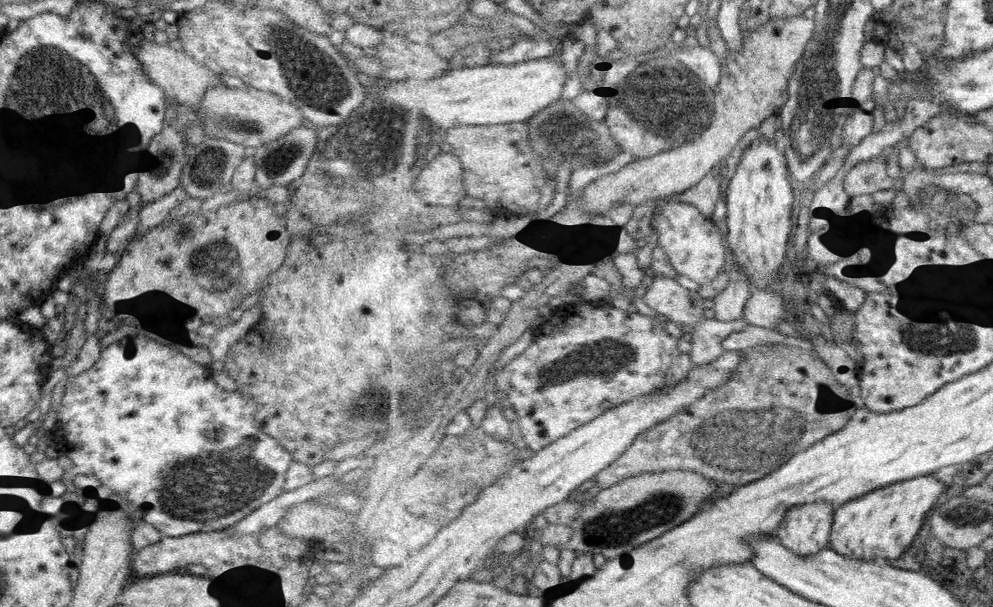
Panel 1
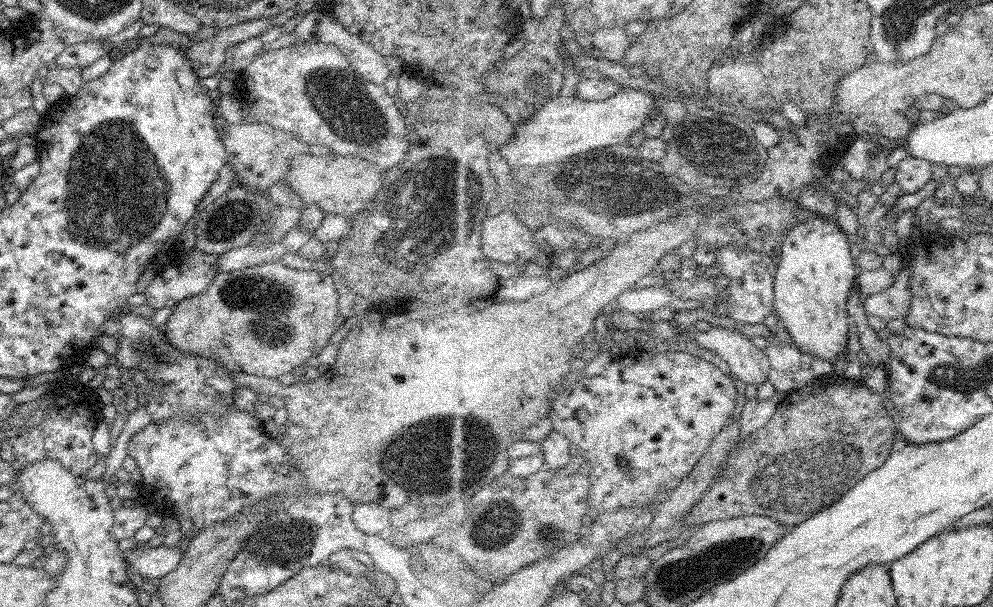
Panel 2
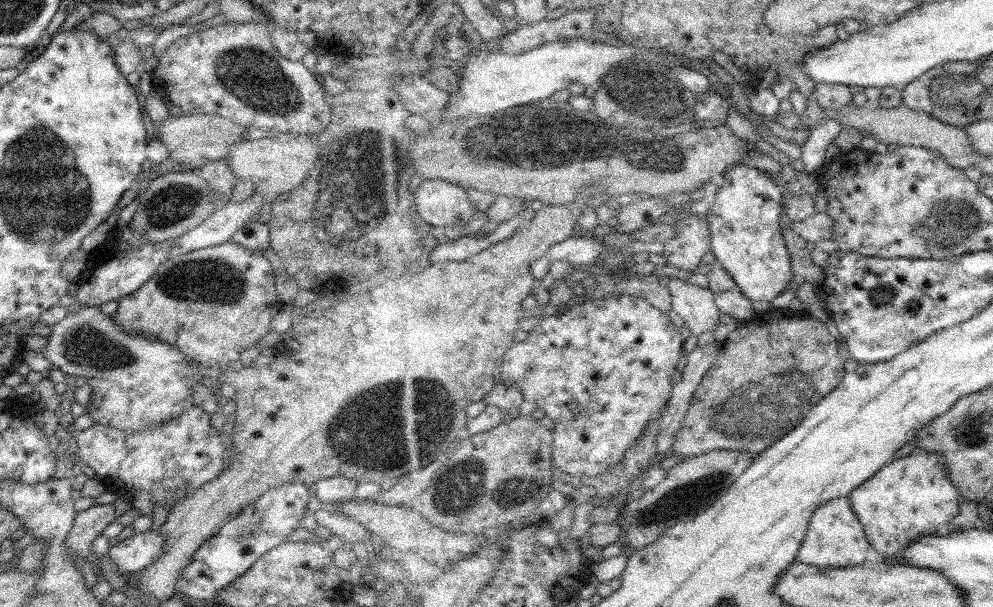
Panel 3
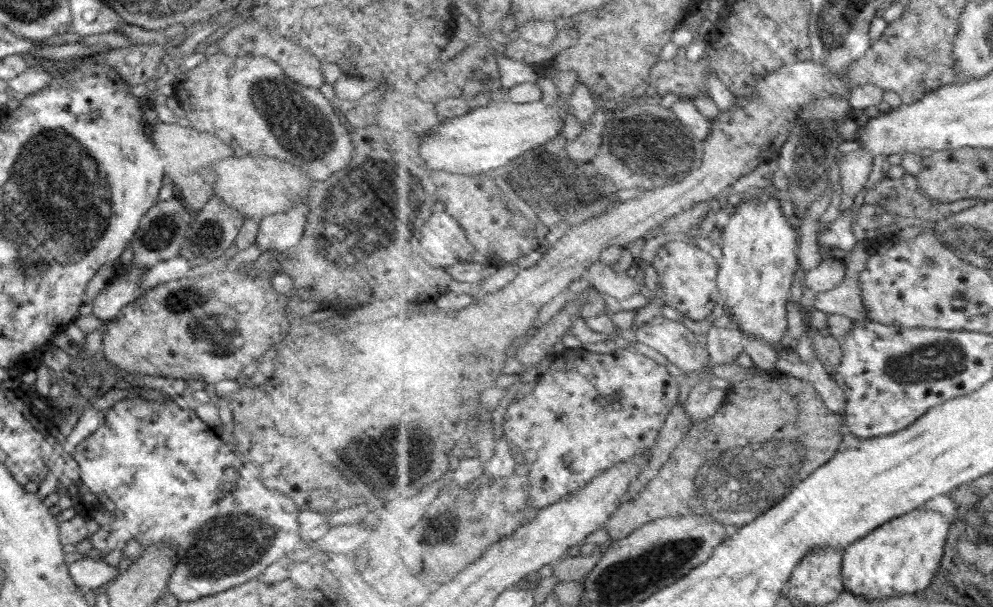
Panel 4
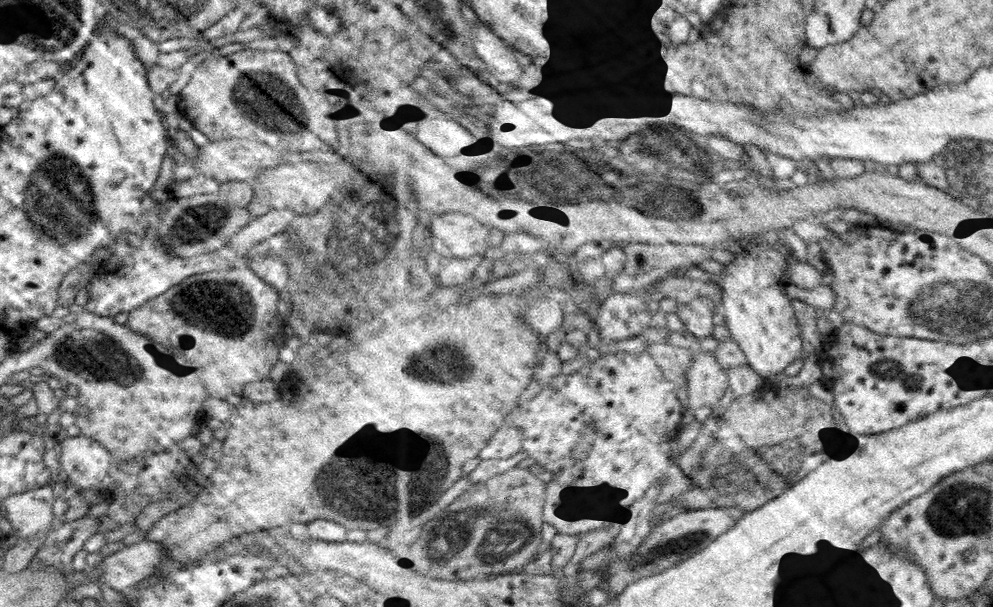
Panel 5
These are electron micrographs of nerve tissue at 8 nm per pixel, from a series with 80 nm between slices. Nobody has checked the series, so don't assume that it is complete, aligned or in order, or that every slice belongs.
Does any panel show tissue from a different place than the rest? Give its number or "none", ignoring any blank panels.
none

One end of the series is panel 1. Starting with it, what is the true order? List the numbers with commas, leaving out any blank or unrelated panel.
1, 4, 2, 3, 5

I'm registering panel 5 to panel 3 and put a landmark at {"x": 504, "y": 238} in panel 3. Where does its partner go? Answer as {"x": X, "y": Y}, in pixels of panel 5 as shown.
{"x": 512, "y": 279}

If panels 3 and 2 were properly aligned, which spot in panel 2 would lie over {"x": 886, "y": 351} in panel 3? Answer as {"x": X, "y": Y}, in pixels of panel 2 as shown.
{"x": 937, "y": 432}

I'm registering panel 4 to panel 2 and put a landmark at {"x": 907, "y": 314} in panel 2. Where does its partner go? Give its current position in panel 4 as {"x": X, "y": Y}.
{"x": 850, "y": 309}

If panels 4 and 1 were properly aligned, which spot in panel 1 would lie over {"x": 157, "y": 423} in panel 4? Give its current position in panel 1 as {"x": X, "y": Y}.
{"x": 149, "y": 367}

